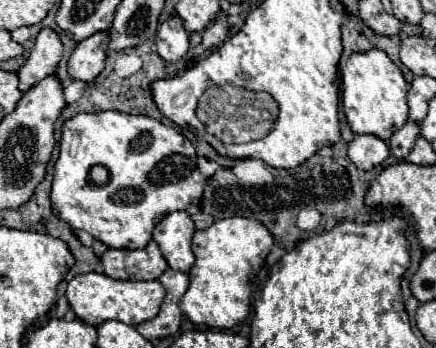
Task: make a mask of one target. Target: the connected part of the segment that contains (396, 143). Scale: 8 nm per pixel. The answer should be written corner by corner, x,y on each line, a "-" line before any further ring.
407,120
389,140
389,148
391,148
391,154
395,154
397,158
405,160
415,144
419,136
419,124
413,122
413,120

